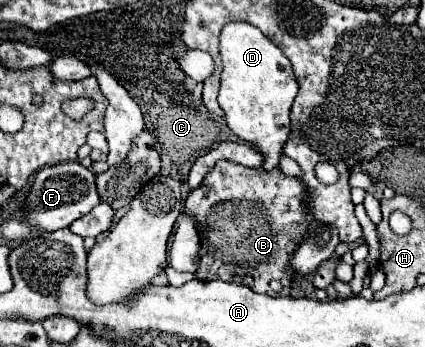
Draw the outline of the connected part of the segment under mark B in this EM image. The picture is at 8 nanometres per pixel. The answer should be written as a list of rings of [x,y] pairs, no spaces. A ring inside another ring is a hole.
[[[218,161],[214,169],[204,177],[202,185],[190,191],[186,199],[184,213],[196,221],[200,233],[200,265],[194,273],[200,281],[232,281],[240,285],[248,285],[256,293],[278,295],[274,293],[268,283],[272,279],[282,281],[282,295],[288,297],[294,289],[294,269],[290,265],[292,253],[300,247],[306,231],[310,229],[310,213],[306,201],[306,189],[298,177],[288,177],[280,169],[264,171],[264,169],[250,169],[232,161]]]

